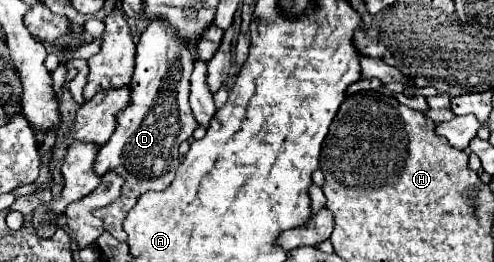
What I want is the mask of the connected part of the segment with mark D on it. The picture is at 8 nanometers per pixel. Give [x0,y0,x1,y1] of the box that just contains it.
[93,20,199,242]

